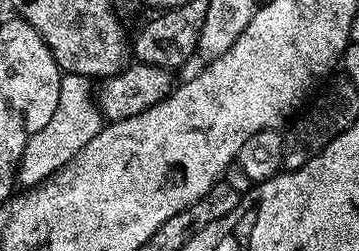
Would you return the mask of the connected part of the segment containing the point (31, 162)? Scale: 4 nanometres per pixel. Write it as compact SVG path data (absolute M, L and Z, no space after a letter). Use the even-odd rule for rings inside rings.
M64 73L60 77L57 107L49 118L48 125L37 130L26 143L19 163L18 183L31 187L45 181L61 166L71 161L86 143L93 140L103 125L102 113L93 101L92 81L83 75Z

